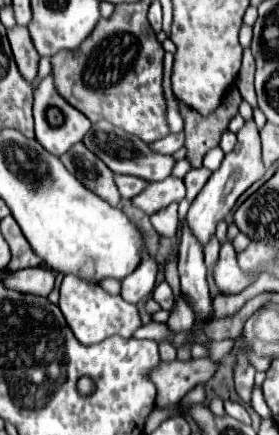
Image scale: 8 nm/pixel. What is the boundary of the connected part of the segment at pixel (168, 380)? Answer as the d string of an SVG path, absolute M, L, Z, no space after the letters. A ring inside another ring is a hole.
M190 358L186 362L172 360L172 362L160 362L146 378L156 386L156 404L158 406L170 406L180 402L190 388L194 388L200 382L208 382L218 364L210 358Z

